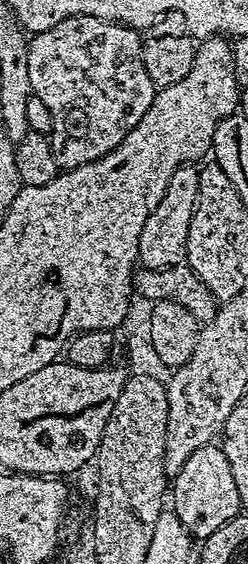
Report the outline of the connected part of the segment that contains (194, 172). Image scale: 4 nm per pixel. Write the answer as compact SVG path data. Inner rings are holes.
M195 165L180 166L170 184L166 184L166 196L158 200L158 208L150 212L150 220L142 224L142 236L138 236L138 262L147 270L161 270L171 266L185 265L188 253L186 240L190 236L190 220L196 211L200 171Z

